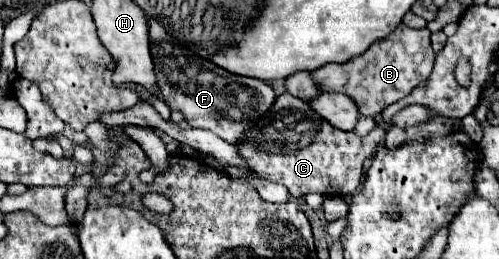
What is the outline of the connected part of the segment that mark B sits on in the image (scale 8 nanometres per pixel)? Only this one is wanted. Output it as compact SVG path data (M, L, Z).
M399 24L387 38L377 40L371 48L345 62L345 64L325 64L311 72L315 82L323 92L341 92L351 96L363 116L377 116L389 104L405 98L415 86L425 82L433 70L435 52L431 48L431 32L427 28L413 30L405 24Z

